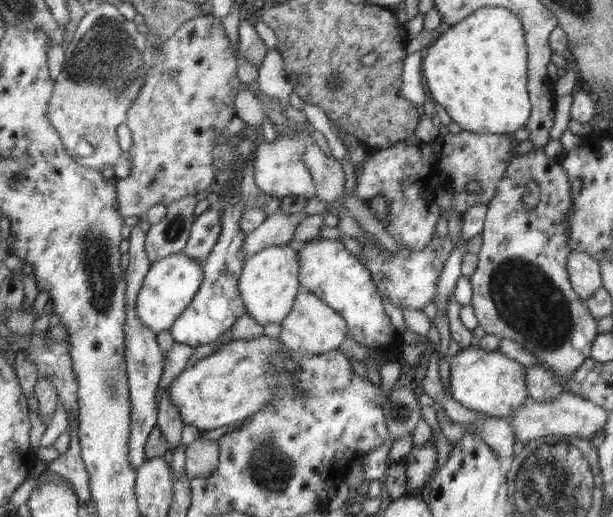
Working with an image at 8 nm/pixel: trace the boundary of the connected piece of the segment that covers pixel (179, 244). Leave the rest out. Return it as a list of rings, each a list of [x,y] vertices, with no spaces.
[[[196,194],[182,196],[167,206],[166,216],[158,224],[151,225],[145,234],[149,262],[183,252],[196,218],[194,208],[197,204]]]

